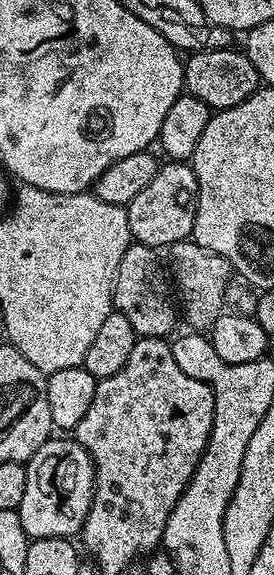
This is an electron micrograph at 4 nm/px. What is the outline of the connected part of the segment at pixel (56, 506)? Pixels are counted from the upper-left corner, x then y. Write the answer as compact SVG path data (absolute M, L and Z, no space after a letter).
M53 436L29 457L25 471L27 472L27 489L23 496L23 504L19 504L16 510L23 524L23 532L29 535L30 539L69 538L76 535L87 520L87 512L93 503L93 489L97 479L89 453L72 437Z

